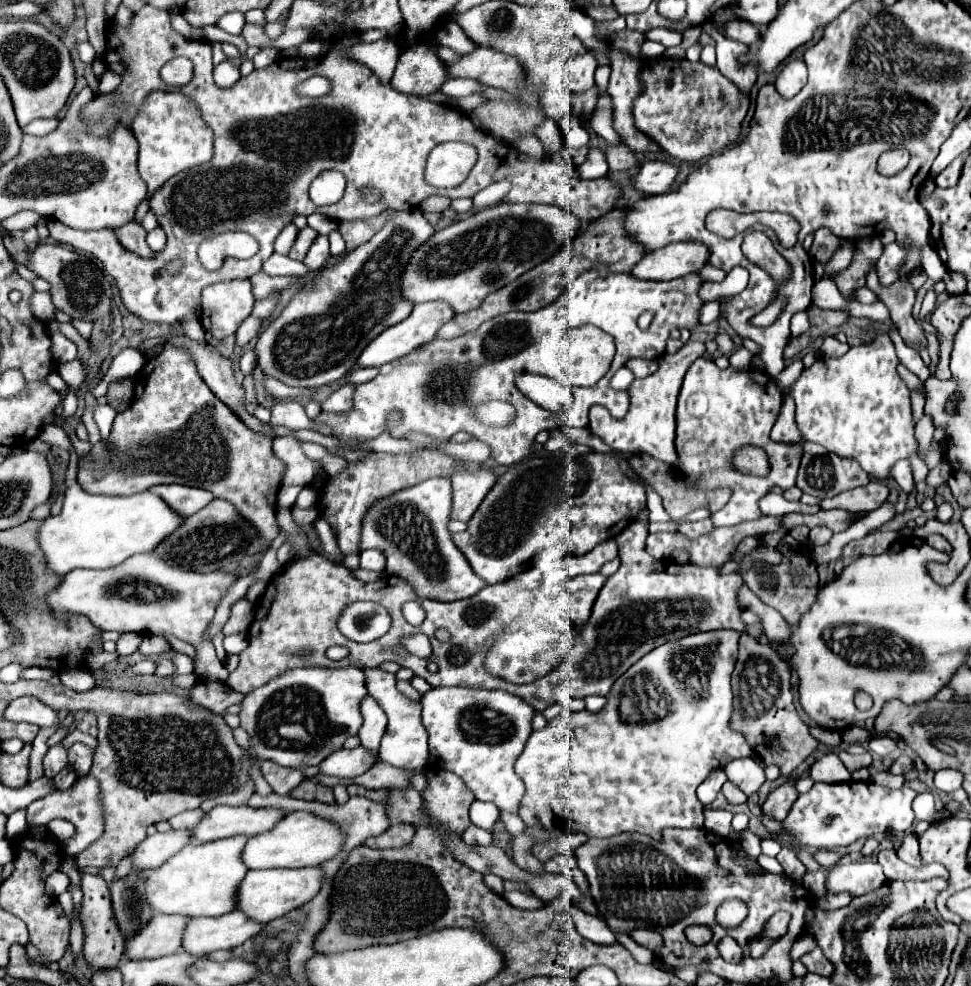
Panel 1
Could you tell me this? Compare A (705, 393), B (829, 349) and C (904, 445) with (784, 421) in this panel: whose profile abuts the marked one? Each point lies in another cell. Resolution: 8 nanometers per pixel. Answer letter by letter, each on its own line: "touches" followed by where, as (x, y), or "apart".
A: touches (774, 424)
B: apart
C: touches (795, 417)

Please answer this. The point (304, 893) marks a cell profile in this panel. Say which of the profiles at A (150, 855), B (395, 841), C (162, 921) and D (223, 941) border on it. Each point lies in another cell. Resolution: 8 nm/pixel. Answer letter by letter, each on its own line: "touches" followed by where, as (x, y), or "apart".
A: apart
B: apart
C: apart
D: touches (250, 917)

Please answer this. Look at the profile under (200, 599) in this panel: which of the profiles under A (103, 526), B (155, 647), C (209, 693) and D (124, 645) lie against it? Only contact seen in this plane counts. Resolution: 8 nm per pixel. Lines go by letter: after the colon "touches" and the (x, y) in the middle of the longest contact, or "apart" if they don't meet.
A: touches (106, 568)
B: touches (154, 634)
C: touches (212, 679)
D: touches (133, 631)

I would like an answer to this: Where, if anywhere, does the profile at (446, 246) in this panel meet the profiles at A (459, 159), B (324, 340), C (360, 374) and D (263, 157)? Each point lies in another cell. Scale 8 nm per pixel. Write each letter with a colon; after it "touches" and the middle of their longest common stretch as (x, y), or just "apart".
A: apart
B: touches (406, 268)
C: apart
D: touches (545, 204)

